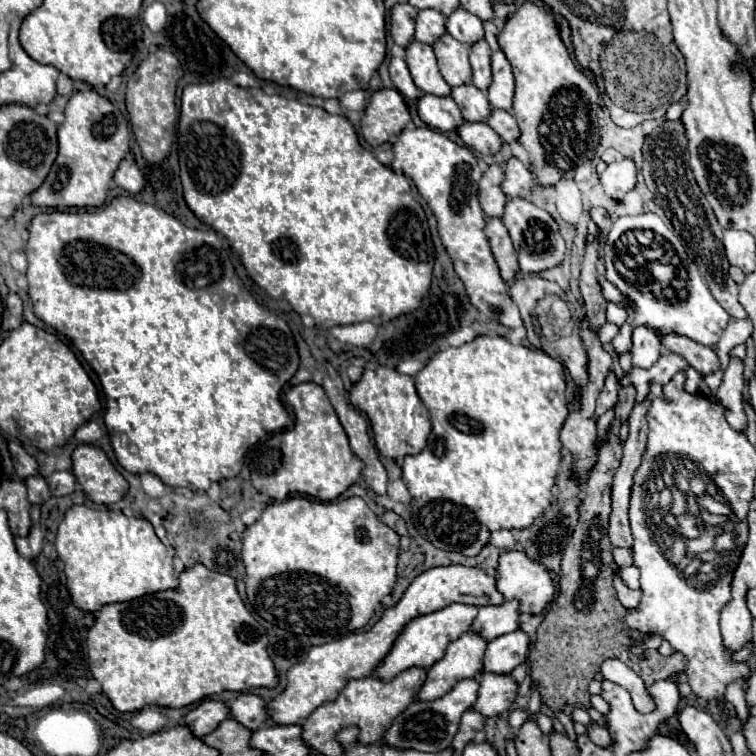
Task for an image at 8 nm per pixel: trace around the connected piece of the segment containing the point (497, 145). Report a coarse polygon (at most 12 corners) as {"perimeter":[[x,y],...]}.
{"perimeter":[[465,122],[459,136],[469,148],[493,156],[501,136],[485,122]]}

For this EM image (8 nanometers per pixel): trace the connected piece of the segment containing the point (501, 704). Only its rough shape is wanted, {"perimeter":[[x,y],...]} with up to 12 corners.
{"perimeter":[[511,674],[479,678],[473,710],[483,716],[507,712],[519,684]]}

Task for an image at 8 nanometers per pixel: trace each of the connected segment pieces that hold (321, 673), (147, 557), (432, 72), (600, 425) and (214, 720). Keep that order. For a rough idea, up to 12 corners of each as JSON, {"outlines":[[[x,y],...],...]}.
{"outlines":[[[463,564],[419,574],[369,632],[313,646],[269,702],[301,724],[351,678],[371,676],[401,630],[453,602],[505,598]],[[71,506],[55,548],[73,604],[179,586],[145,518]],[[413,40],[405,62],[419,90],[451,96],[431,46]],[[613,410],[605,412],[597,418],[597,448],[603,444],[603,438],[607,434]],[[207,700],[185,724],[203,738],[231,716],[225,702]]]}

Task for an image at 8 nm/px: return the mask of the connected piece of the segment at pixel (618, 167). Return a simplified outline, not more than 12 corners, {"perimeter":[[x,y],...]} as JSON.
{"perimeter":[[621,158],[601,174],[605,194],[617,202],[637,182],[631,158]]}

